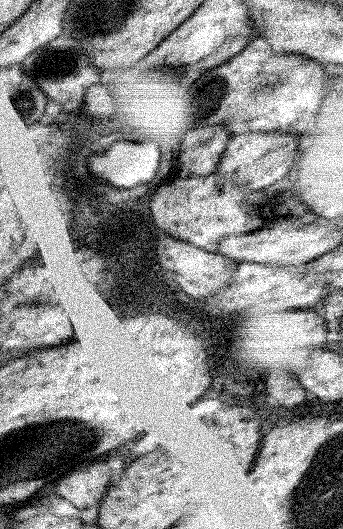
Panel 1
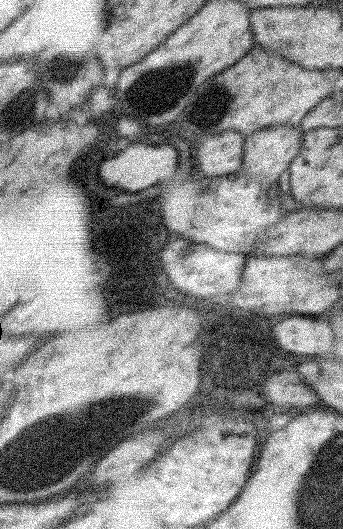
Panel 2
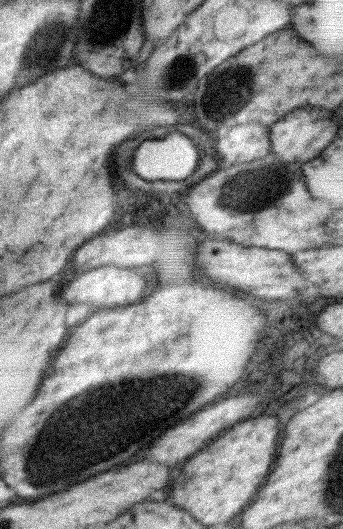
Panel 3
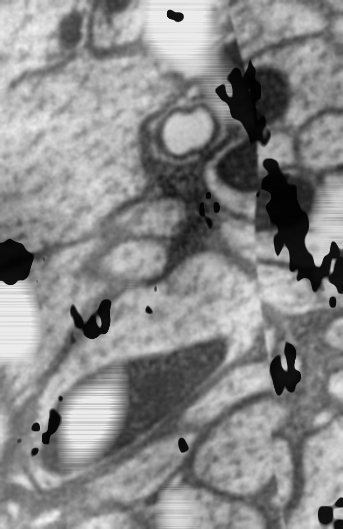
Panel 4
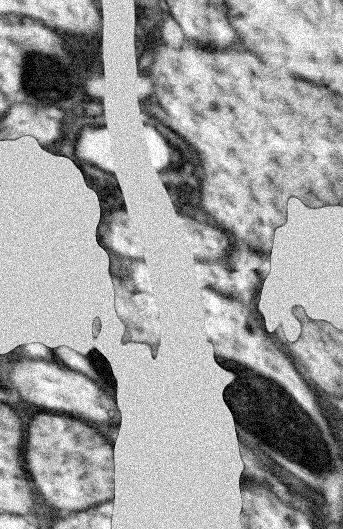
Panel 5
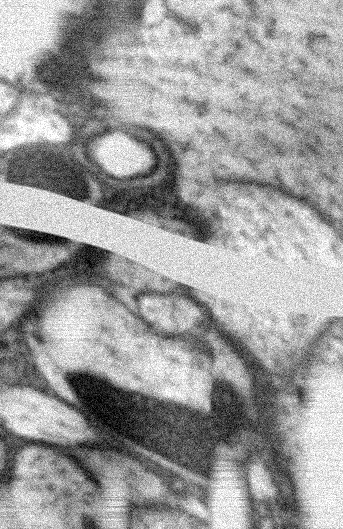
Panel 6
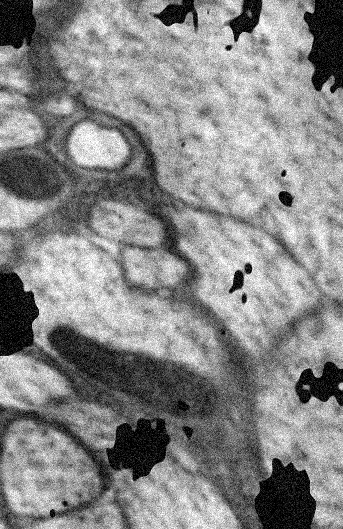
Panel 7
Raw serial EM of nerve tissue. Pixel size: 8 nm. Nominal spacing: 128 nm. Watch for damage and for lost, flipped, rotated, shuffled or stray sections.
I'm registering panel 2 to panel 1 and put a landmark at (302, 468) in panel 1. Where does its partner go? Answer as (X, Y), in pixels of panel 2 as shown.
(285, 477)

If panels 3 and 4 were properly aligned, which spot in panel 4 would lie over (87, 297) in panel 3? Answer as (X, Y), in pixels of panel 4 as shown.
(98, 276)

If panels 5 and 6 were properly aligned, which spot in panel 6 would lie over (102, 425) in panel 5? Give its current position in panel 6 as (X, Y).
(103, 465)

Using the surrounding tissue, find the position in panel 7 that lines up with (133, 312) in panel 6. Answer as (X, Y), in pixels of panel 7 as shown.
(135, 272)

